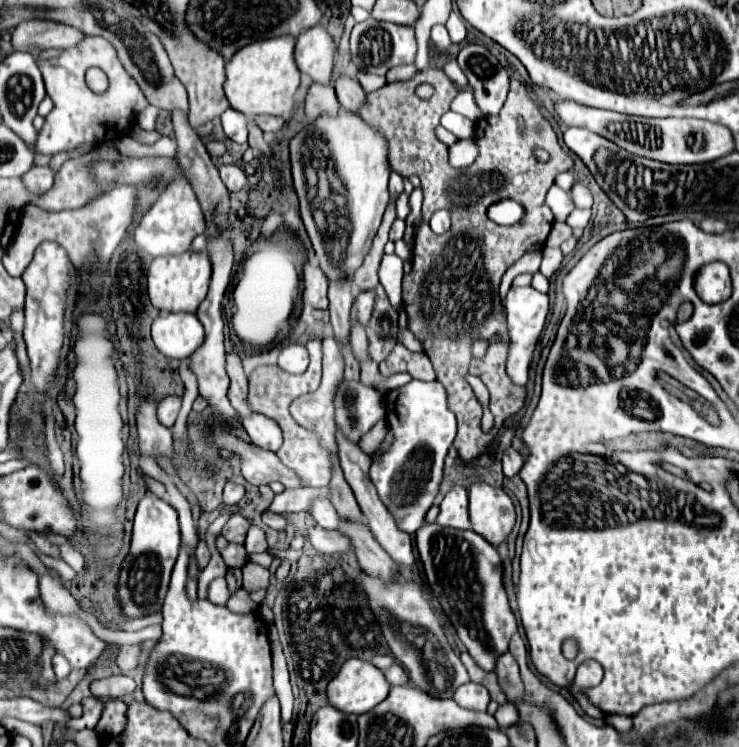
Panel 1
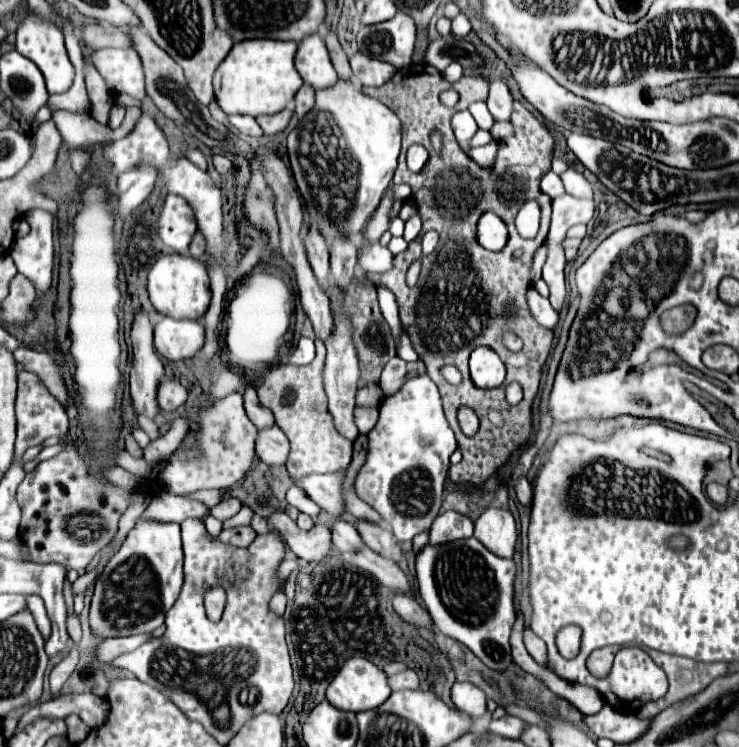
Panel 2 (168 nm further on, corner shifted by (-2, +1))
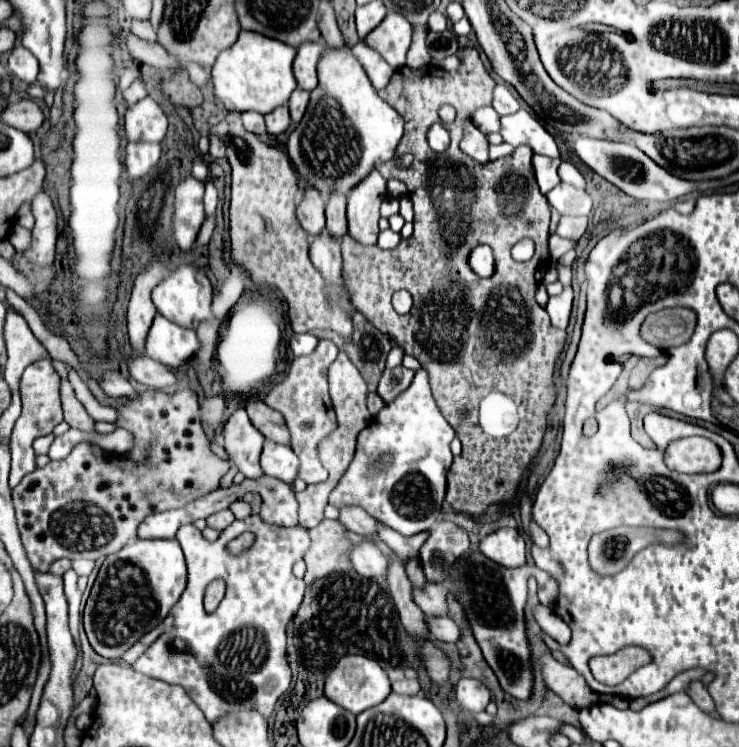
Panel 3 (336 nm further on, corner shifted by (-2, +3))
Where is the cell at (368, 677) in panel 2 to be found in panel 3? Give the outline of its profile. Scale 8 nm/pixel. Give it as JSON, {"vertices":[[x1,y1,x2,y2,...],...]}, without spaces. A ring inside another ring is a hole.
{"vertices":[[343,656,331,670,331,676,327,676,325,680,325,696,329,700,335,700,335,704,339,704,341,708,347,708,355,714,361,714,363,710,381,704,389,694,391,684,385,670,373,658,367,656]]}

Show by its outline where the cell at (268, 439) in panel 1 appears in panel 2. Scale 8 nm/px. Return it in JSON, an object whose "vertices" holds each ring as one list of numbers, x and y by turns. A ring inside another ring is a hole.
{"vertices":[[279,426,261,430,257,438,257,458,267,466,285,466,289,456,289,440]]}

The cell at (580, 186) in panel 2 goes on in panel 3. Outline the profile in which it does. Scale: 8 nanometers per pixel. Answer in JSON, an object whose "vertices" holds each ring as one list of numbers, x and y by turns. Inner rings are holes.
{"vertices":[[561,162,558,168,558,174,561,182,571,184,574,188,585,188,585,178,578,168,575,168,571,162]]}

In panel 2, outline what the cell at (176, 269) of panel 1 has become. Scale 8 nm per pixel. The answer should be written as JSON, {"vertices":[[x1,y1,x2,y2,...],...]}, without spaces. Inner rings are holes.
{"vertices":[[169,254,159,258,149,270,149,298,153,308,157,308,157,312,165,316,187,320,203,318,211,300,211,288,205,264,183,254]]}

